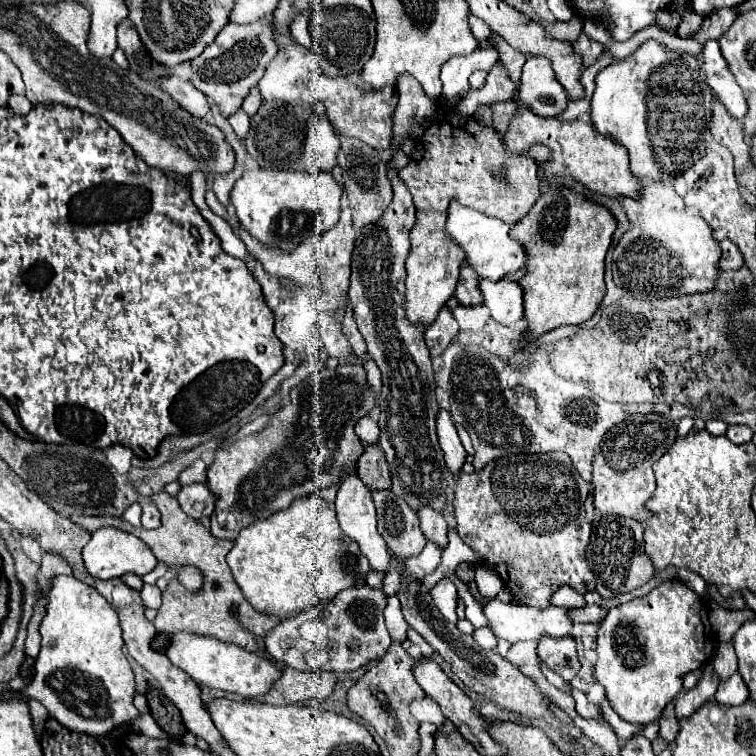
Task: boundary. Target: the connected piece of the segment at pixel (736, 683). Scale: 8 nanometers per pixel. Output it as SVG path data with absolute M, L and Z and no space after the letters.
M735 673L733 677L719 683L719 689L715 693L715 703L735 707L735 705L743 705L747 701L747 697L749 697L749 691L747 691L741 675Z

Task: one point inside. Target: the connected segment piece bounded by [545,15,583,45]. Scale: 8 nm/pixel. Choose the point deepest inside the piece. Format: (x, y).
(571, 30)

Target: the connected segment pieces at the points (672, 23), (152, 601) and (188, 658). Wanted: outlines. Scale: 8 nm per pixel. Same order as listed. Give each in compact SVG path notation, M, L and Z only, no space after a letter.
M661 10L657 12L656 23L665 29L677 29L681 16L675 10Z
M143 585L141 595L143 595L143 601L145 601L145 607L149 607L149 609L161 607L161 591L159 591L157 585Z
M177 633L165 653L171 659L171 663L177 665L179 669L183 669L195 683L203 683L207 687L221 689L221 691L239 693L243 697L265 695L269 691L269 687L275 683L275 679L279 679L279 675L281 675L281 669L275 663L271 663L255 653L249 653L237 645L223 643L215 637Z

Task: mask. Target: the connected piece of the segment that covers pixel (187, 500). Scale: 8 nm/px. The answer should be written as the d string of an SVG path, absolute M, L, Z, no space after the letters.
M195 483L189 487L183 487L177 493L177 501L181 505L181 509L193 517L193 519L201 519L201 517L209 517L215 509L215 497L213 493L207 489L205 483Z

